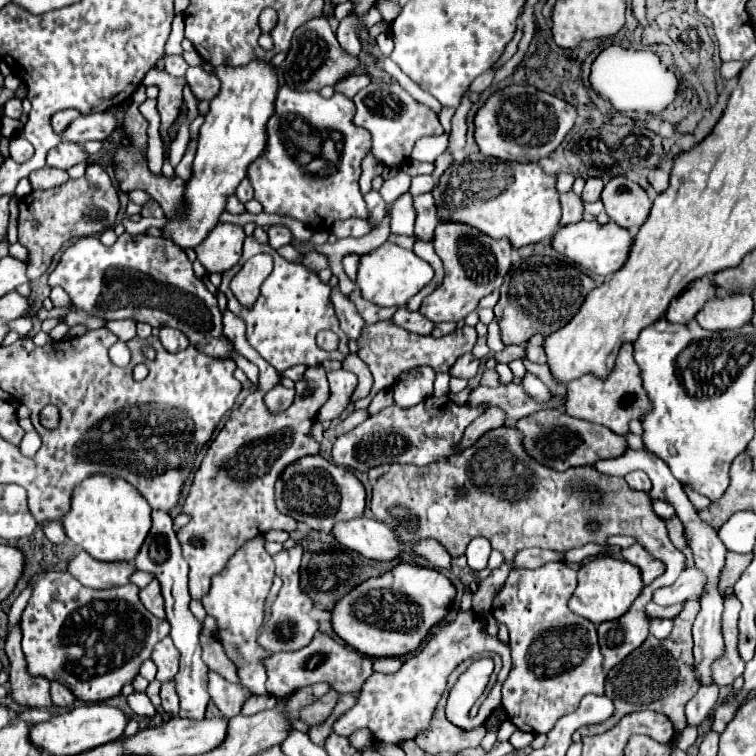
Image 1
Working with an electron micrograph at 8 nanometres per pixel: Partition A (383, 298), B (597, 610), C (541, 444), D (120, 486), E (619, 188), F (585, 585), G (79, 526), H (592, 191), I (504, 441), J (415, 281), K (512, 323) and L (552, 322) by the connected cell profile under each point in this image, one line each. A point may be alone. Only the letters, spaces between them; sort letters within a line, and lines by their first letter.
A J
B F
C
D G
E
H
I
K L

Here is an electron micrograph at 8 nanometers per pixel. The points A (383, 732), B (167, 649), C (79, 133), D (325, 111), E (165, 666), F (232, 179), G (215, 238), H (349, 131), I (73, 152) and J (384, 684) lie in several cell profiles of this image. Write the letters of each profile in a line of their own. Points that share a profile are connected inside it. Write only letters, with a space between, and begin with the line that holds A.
A J
B E
C
D H
F
G
I

